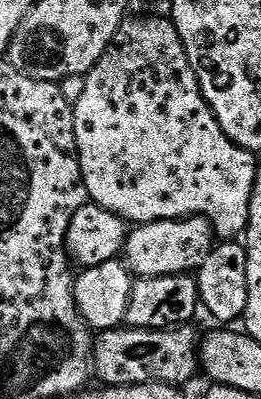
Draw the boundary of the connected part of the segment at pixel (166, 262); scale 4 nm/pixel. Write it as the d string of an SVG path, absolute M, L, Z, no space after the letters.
M188 216L185 220L160 220L138 224L129 233L123 253L134 277L183 276L196 273L207 262L207 254L215 246L213 223L203 216Z

